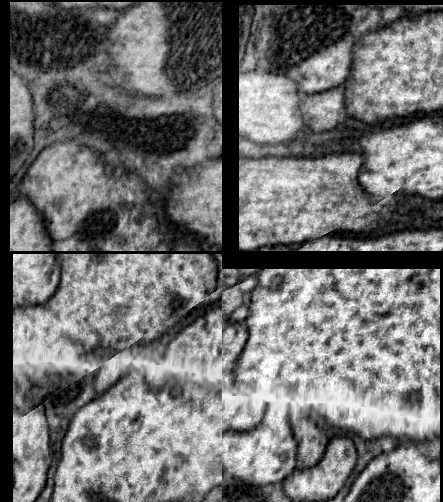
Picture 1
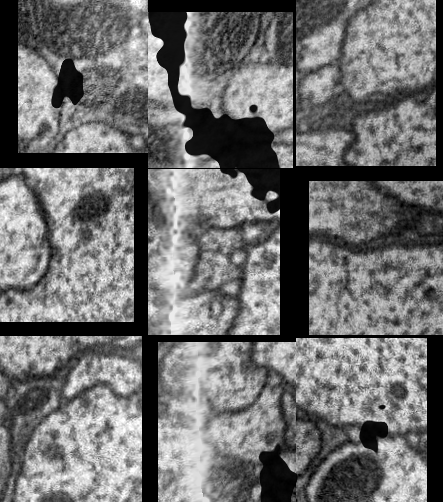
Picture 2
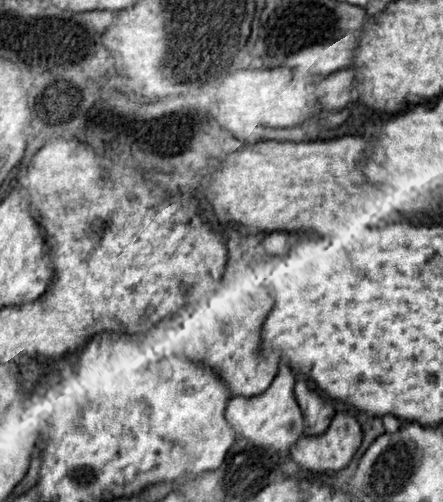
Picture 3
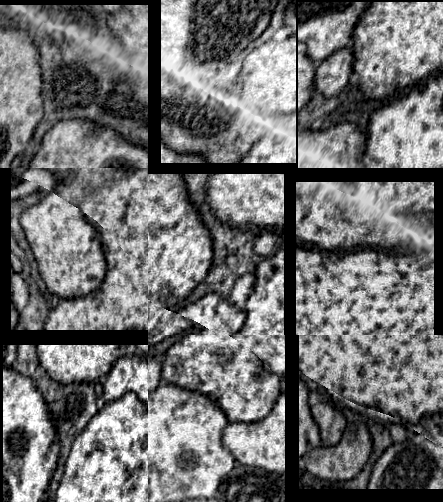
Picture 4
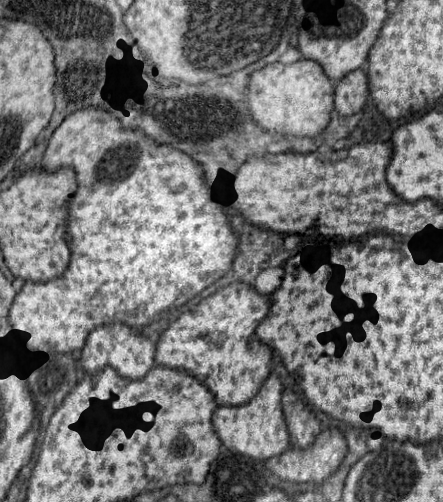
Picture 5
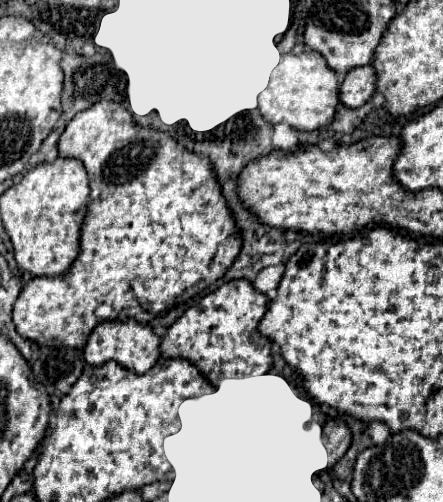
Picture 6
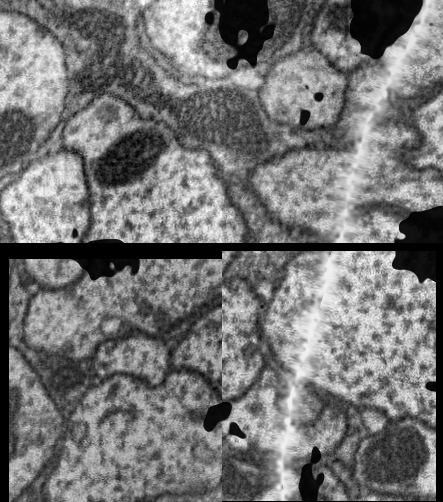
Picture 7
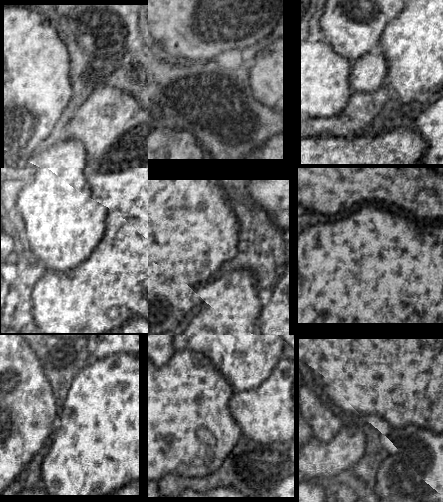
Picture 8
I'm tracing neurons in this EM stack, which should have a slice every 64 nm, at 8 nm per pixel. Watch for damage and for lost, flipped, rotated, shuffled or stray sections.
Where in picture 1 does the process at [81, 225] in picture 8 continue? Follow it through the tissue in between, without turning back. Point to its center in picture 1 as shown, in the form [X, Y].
[19, 259]

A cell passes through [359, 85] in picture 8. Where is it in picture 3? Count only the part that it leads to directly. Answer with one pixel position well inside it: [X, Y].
[333, 94]

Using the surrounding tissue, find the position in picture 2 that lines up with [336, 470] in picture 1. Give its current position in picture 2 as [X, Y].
[296, 452]

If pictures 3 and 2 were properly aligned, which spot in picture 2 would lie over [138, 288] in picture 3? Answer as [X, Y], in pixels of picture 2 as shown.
[119, 283]

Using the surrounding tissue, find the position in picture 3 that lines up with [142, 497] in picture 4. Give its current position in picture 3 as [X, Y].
[140, 457]

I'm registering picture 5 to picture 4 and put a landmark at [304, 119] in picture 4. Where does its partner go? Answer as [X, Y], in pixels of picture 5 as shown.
[319, 140]

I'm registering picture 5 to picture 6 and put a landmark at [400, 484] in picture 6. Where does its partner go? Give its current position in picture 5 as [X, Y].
[397, 490]

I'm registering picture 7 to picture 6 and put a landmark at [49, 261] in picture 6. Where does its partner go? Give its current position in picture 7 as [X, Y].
[55, 277]

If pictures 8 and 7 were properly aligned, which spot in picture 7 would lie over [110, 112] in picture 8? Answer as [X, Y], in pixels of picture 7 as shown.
[111, 114]

